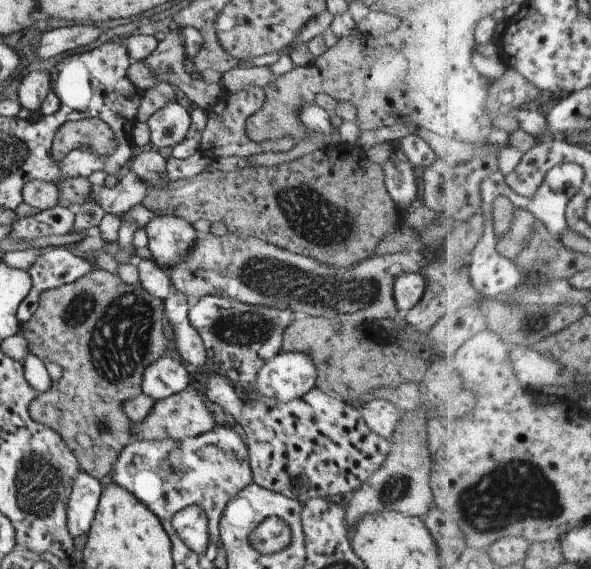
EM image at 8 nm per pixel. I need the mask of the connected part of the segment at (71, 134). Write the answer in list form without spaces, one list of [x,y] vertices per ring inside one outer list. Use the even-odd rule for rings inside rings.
[[[97,117],[84,118],[58,129],[51,149],[53,160],[63,160],[72,150],[89,150],[103,158],[114,155],[117,141],[106,122]]]

